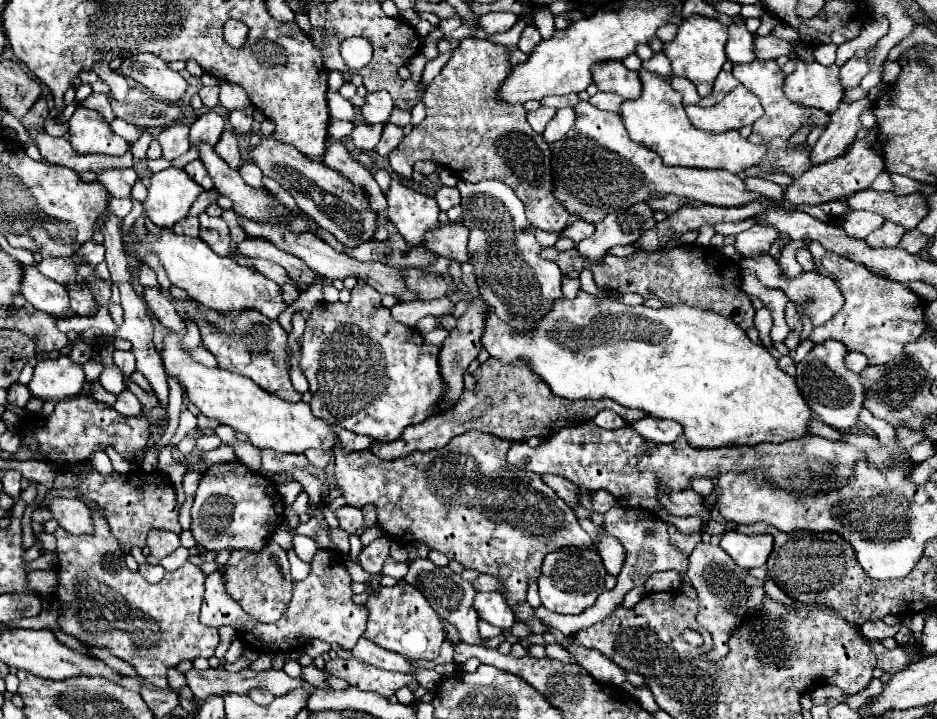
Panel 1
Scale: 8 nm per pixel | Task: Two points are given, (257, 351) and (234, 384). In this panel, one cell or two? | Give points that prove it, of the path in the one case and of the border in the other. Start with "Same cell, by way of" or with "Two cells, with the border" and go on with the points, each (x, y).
Two cells, with the border (218, 366), (249, 377), (264, 391), (273, 393), (284, 401), (297, 403), (302, 400)

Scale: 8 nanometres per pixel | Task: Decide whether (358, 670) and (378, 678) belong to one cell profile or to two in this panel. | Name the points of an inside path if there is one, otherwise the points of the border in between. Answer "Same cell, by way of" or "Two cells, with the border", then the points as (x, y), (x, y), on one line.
Same cell, by way of (368, 677)

